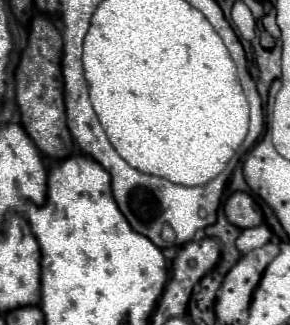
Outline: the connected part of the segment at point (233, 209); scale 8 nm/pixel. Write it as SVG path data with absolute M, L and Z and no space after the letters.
M235 192L225 202L225 216L237 228L255 228L265 222L259 204L247 192Z

